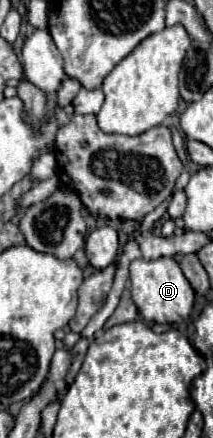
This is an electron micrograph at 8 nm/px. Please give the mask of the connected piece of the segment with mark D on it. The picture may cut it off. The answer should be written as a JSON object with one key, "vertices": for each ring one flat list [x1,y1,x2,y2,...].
{"vertices":[[173,258,133,260,129,264,129,282,131,282,131,300,135,302,143,320,157,324,175,324,189,318,195,304,195,292]]}

